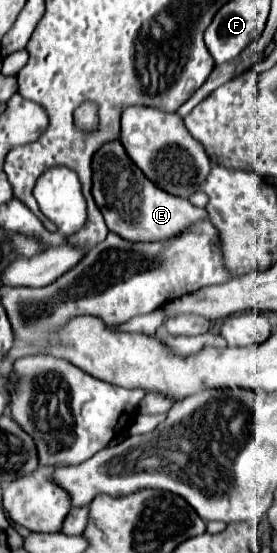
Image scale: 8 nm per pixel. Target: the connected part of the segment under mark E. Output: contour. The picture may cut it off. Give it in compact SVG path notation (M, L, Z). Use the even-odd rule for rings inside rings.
M120 142L104 144L92 160L94 170L94 186L92 196L106 220L110 232L120 234L120 238L128 242L162 242L182 234L192 224L206 220L208 212L190 204L184 198L176 198L172 194L156 188L138 166L128 158L124 146Z

